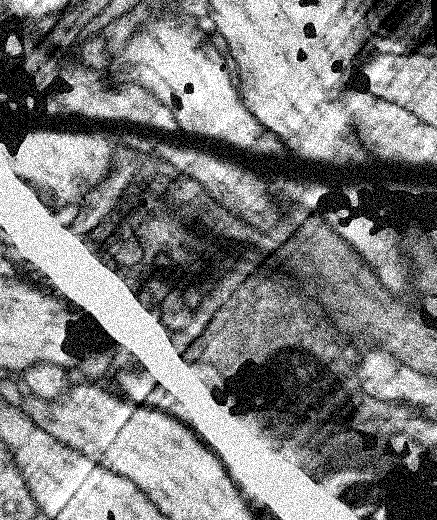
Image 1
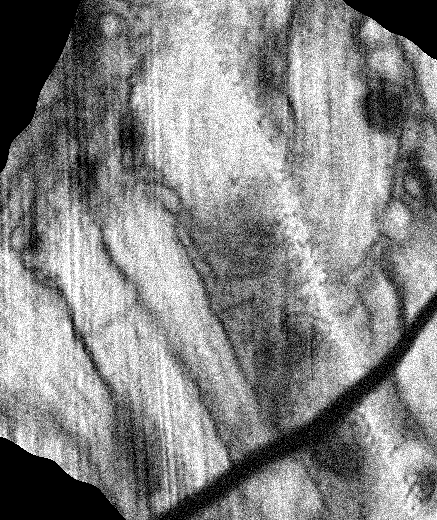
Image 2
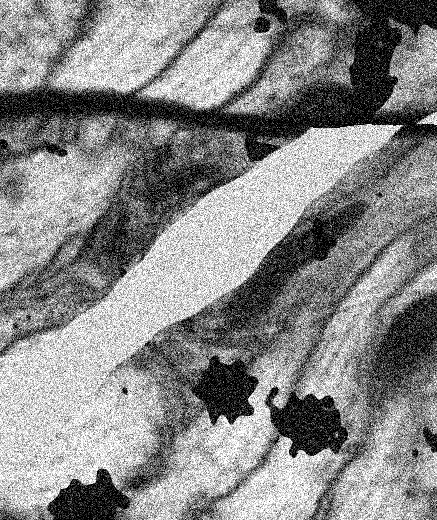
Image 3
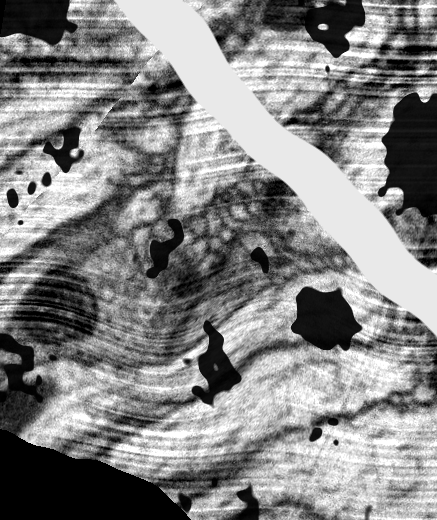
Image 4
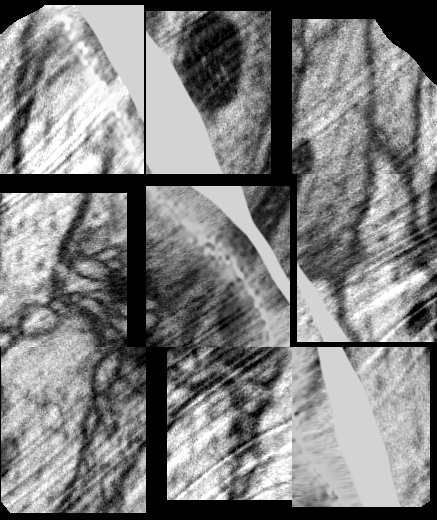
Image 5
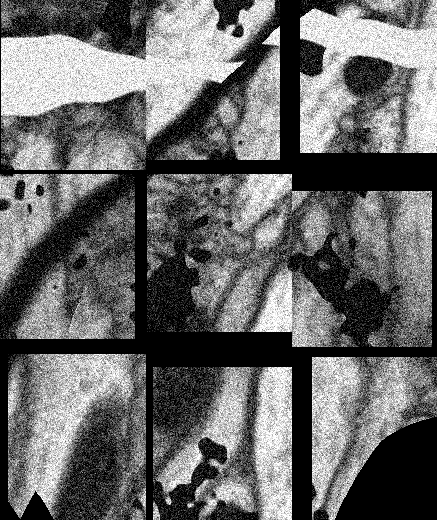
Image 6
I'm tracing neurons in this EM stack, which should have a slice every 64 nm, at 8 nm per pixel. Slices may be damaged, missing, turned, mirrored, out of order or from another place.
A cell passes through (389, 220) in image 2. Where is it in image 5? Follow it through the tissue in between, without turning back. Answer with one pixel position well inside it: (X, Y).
(39, 320)

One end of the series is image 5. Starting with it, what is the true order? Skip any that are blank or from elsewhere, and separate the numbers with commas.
5, 3, 1, 2, 4, 6

